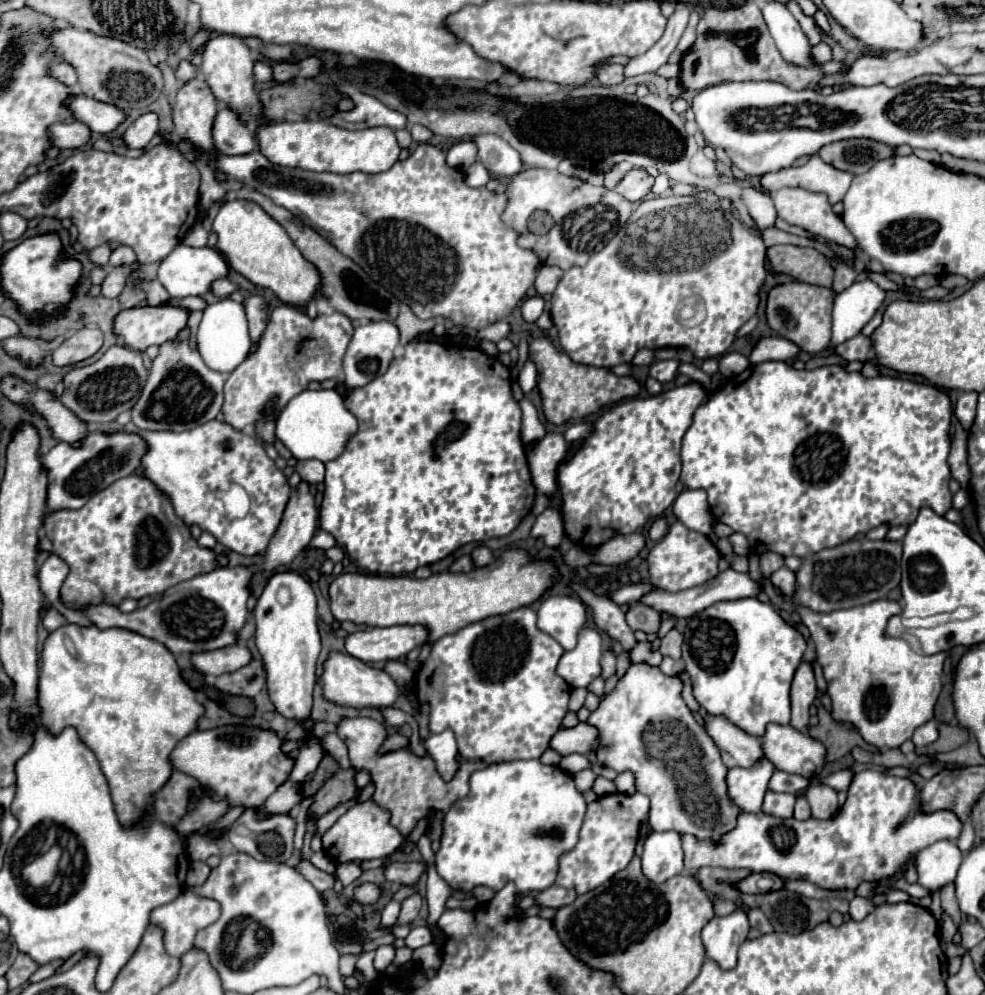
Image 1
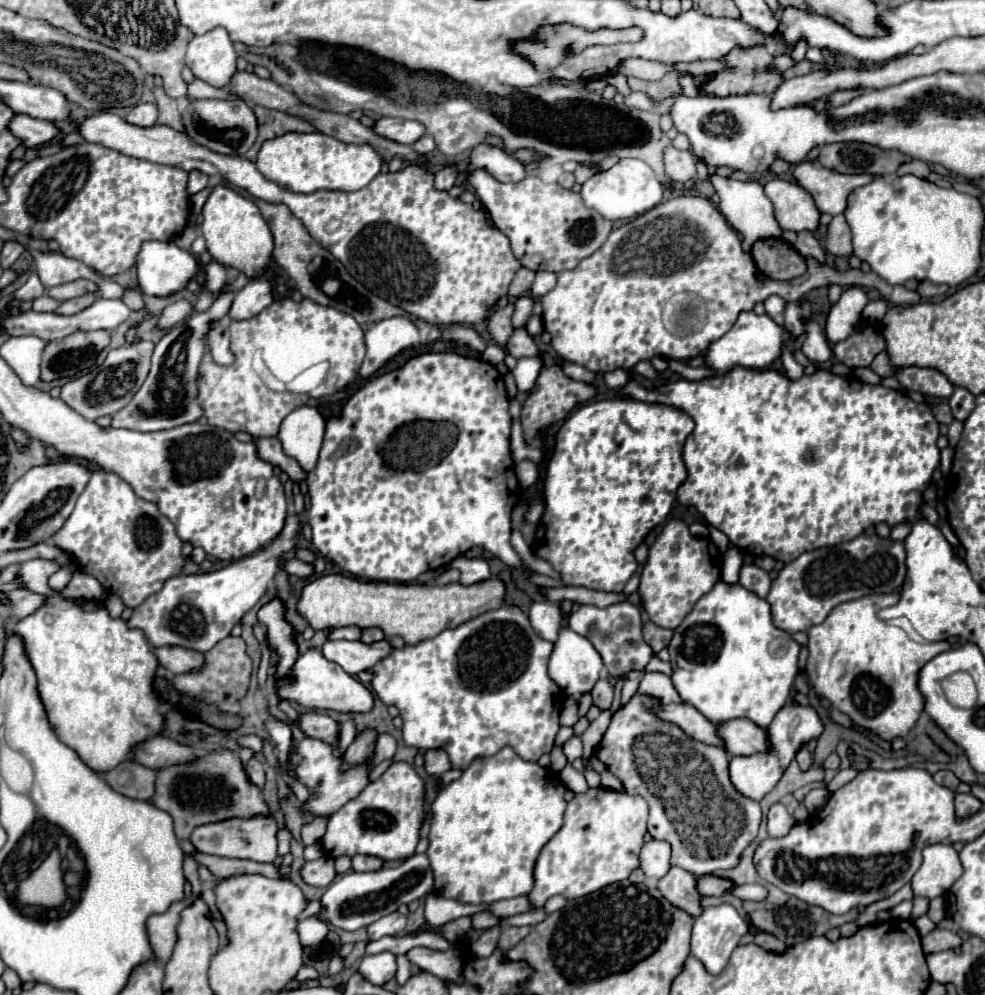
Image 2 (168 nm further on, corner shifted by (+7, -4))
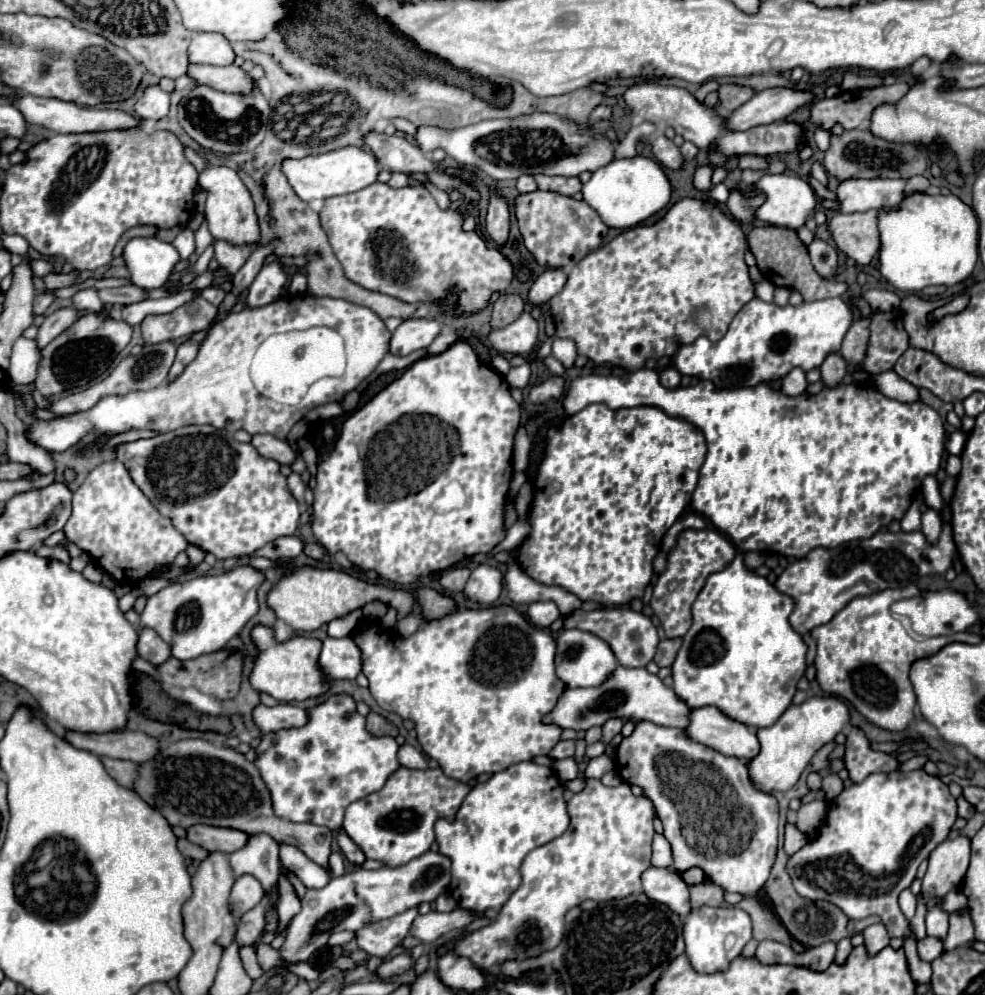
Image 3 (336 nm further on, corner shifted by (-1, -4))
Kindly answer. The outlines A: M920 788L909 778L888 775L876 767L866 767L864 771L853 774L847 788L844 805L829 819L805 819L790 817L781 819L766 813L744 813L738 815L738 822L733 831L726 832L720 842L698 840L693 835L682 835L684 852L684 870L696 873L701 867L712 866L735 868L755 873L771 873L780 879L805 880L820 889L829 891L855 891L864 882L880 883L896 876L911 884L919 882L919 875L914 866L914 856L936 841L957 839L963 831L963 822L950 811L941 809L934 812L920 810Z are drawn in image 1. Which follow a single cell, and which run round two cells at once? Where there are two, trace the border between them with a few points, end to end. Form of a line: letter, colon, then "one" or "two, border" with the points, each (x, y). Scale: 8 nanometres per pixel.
A: one

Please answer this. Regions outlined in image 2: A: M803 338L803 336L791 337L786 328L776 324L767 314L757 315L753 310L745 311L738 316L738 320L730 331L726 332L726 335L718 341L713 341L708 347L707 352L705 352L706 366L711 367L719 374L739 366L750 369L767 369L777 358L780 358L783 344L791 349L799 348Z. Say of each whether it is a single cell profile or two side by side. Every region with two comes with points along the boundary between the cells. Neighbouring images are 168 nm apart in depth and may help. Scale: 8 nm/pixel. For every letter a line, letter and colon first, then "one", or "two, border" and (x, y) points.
A: one

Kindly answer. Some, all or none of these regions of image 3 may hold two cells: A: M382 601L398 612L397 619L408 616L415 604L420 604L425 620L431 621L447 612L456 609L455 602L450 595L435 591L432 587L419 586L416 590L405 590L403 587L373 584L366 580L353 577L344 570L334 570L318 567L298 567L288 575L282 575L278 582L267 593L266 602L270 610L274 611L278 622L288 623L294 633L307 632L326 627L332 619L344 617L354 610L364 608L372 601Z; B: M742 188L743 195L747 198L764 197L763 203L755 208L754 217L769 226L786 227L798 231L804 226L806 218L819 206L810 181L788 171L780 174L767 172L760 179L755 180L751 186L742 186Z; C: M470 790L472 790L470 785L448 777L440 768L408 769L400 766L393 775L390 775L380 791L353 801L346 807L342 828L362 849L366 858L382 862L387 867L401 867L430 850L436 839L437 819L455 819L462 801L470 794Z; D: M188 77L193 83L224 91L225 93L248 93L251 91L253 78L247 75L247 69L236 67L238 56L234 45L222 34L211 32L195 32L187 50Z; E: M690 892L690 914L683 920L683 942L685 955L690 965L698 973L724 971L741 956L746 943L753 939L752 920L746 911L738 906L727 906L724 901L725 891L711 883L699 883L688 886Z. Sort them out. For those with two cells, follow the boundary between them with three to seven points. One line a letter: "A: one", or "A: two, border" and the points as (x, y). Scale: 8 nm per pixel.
A: one
B: one
C: one
D: two, border (189, 63), (214, 65), (235, 63)
E: two, border (725, 905), (703, 905), (691, 908)

